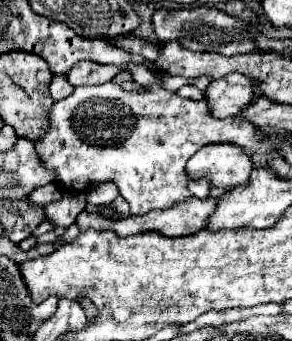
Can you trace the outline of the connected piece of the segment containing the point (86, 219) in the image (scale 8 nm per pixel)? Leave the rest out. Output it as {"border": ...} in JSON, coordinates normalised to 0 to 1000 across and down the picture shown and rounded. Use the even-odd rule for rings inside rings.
{"border":[[[658,578],[637,595],[596,601],[589,613],[521,619],[521,625],[500,625],[500,630],[479,630],[479,636],[432,636],[432,642],[370,642],[370,636],[349,636],[336,625],[281,619],[260,636],[260,660],[267,660],[274,677],[288,677],[288,672],[329,672],[329,677],[377,672],[411,695],[445,695],[445,689],[473,689],[473,683],[521,683],[521,677],[534,677],[562,695],[644,695],[644,689],[658,689],[671,677],[692,677],[705,666],[705,642],[733,619],[733,607],[740,607],[740,584],[699,584],[692,589],[692,584]]]}

